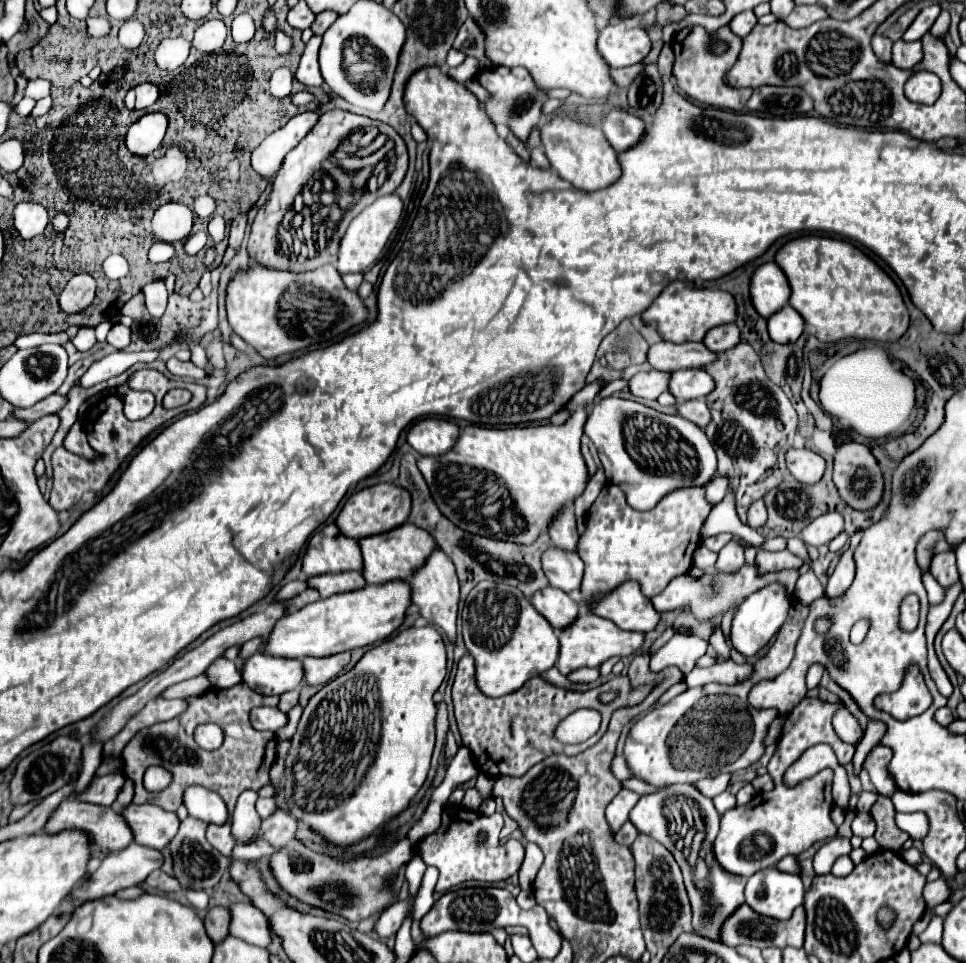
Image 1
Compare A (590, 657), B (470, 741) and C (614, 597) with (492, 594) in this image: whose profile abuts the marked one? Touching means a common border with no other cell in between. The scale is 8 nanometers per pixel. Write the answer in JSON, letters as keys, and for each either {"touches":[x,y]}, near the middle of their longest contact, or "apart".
{"A":{"touches":[559,648]},"B":{"touches":[482,690]},"C":"apart"}

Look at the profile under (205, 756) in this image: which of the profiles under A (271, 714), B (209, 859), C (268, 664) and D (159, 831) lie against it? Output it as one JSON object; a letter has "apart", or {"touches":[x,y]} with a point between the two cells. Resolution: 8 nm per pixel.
{"A":{"touches":[255,707]},"B":{"touches":[212,845]},"C":{"touches":[257,691]},"D":{"touches":[153,804]}}

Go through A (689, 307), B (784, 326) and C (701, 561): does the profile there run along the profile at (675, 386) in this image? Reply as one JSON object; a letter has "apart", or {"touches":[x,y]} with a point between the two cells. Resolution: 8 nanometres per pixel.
{"A":"apart","B":"apart","C":"apart"}

